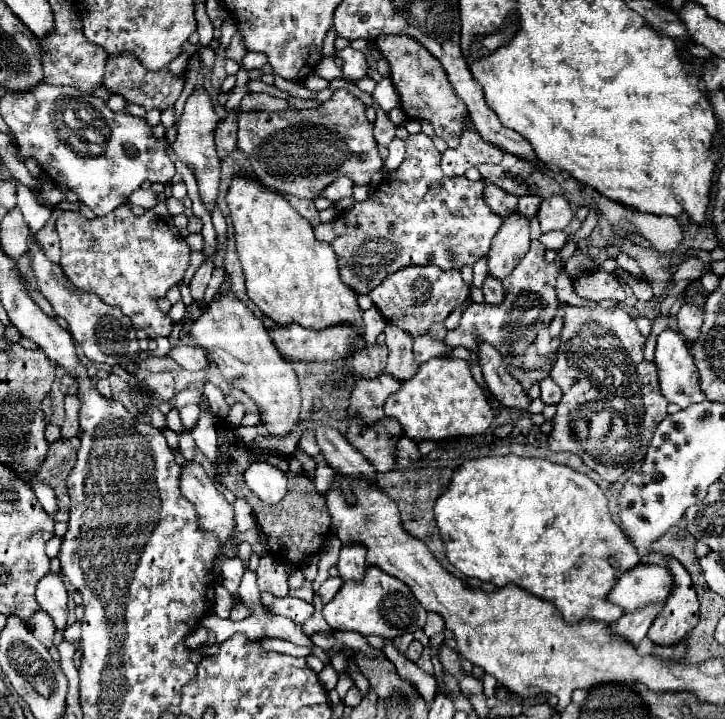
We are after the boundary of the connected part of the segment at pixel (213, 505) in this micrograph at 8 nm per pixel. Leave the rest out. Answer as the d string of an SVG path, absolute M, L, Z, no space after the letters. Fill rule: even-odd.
M186 463L182 467L180 491L196 509L198 527L202 531L210 531L218 537L220 545L226 545L230 533L236 527L234 507L226 501L226 497L218 491L216 483L206 475L206 471L198 463Z

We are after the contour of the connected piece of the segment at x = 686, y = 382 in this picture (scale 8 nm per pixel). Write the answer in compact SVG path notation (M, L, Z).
M666 329L658 335L654 361L660 373L660 391L670 403L686 409L706 399L692 355L678 333Z

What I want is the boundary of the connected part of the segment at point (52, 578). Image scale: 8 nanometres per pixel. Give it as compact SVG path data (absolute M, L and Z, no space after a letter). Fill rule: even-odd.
M48 573L36 587L36 601L42 611L46 611L54 625L56 631L64 633L66 629L66 617L68 617L68 595L64 581L58 573Z

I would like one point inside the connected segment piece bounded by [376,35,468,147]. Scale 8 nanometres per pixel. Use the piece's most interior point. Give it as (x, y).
(425, 93)

